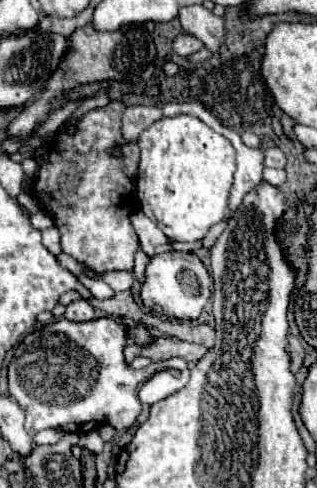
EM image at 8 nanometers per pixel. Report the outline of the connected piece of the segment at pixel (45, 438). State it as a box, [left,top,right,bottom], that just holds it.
[34,429,62,445]

